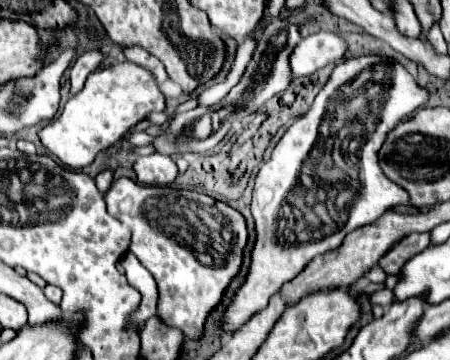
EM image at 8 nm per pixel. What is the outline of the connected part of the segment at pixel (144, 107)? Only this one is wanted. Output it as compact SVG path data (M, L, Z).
M129 60L117 62L93 72L83 90L71 96L63 112L39 132L39 138L63 164L69 164L69 168L83 168L89 166L105 146L121 140L129 128L145 118L147 112L161 112L163 108L163 94L153 76Z

